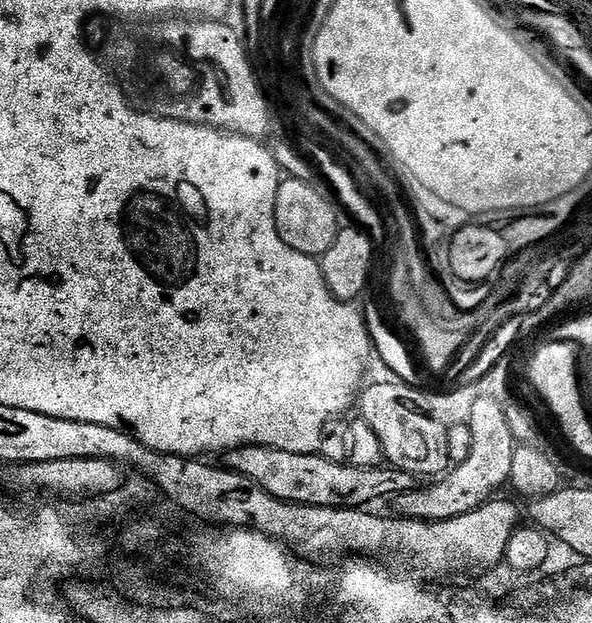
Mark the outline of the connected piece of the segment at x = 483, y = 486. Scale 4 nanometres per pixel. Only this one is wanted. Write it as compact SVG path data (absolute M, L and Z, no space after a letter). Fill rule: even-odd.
M482 394L475 400L467 423L472 438L471 452L467 460L450 469L443 478L446 479L439 484L419 490L413 488L400 493L395 501L404 517L427 521L459 517L477 509L496 493L494 491L497 488L510 481L509 476L517 441L509 428L504 403L498 402L489 394Z

